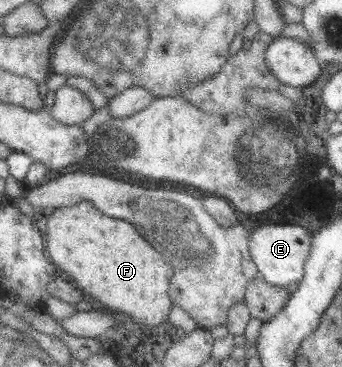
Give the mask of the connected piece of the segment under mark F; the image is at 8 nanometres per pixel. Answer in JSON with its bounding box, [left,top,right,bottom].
[45,201,173,330]

